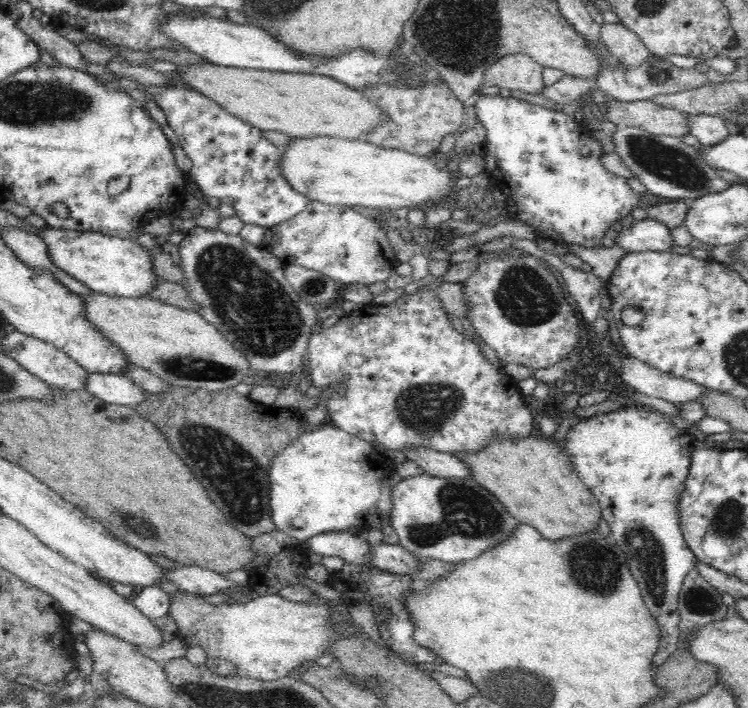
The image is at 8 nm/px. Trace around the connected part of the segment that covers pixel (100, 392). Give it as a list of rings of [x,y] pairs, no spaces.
[[[91,372],[85,378],[85,388],[96,398],[110,404],[128,405],[143,403],[148,392],[124,375]]]

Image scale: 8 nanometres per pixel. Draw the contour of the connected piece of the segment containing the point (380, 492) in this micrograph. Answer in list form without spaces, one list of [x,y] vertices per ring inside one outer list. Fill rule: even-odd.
[[[324,427],[323,429],[310,428],[306,433],[302,434],[298,440],[290,441],[274,458],[271,458],[269,468],[269,501],[271,508],[271,517],[275,528],[284,532],[288,536],[296,538],[299,542],[304,542],[307,538],[317,535],[321,532],[332,531],[348,531],[357,529],[357,532],[365,533],[367,530],[374,528],[382,529],[384,525],[389,524],[389,514],[392,510],[391,490],[393,483],[390,483],[391,479],[396,479],[394,466],[390,459],[382,455],[375,449],[372,443],[361,440],[360,438],[350,435],[350,433],[342,431],[337,427]]]

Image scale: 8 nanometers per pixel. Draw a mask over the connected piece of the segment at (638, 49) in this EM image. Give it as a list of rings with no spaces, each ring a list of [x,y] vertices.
[[[620,22],[603,23],[600,31],[603,44],[617,62],[634,67],[649,57],[650,52],[640,37]]]

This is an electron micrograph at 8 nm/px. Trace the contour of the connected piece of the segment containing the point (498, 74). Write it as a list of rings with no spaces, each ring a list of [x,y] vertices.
[[[522,53],[499,58],[486,70],[483,82],[485,86],[521,90],[534,96],[545,87],[542,64]]]

